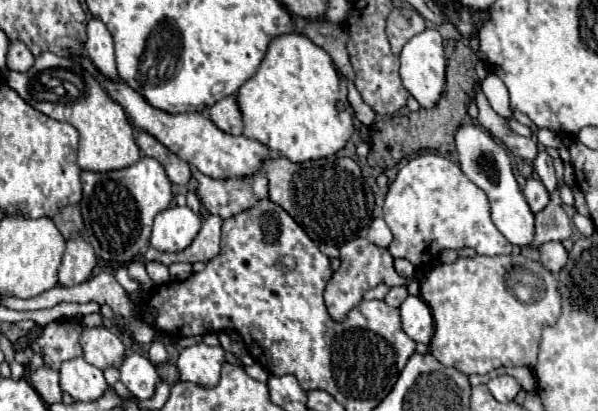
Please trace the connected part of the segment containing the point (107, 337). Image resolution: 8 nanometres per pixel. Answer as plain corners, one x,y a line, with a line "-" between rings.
82,327
80,347
84,359
98,369
108,365
120,365
124,359
124,345
116,333
108,327

